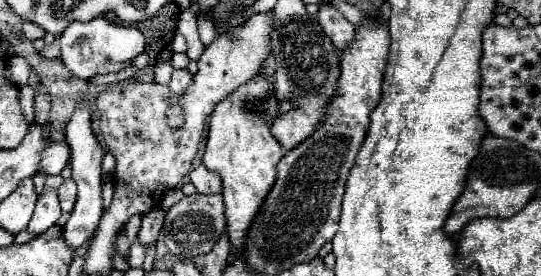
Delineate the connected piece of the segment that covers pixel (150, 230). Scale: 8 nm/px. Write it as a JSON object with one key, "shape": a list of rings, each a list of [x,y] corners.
{"shape":[[[153,209],[153,211],[143,215],[143,223],[141,223],[141,229],[139,229],[139,241],[141,241],[145,251],[149,251],[153,243],[157,243],[159,231],[163,227],[163,219],[165,219],[163,209]]]}

